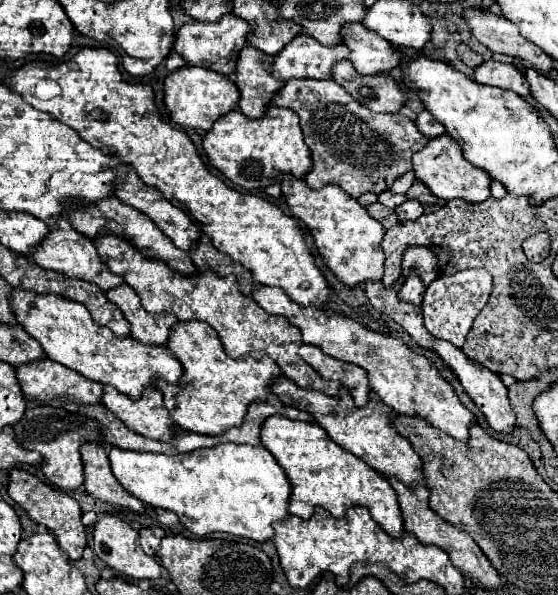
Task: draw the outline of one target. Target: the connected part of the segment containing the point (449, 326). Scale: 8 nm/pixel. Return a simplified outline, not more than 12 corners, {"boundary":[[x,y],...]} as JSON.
{"boundary":[[483,268],[441,275],[427,287],[431,335],[463,347],[493,289]]}

